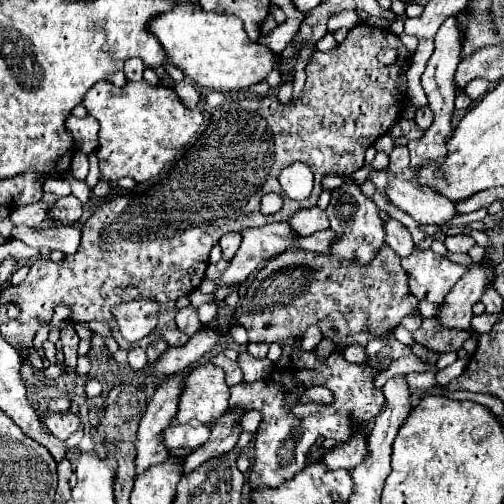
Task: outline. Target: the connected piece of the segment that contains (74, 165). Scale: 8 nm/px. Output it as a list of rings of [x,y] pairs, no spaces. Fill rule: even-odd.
[[[81,151],[75,153],[75,157],[71,161],[71,173],[73,173],[75,179],[85,181],[85,177],[89,173],[89,163],[87,163],[87,155],[85,153],[81,153]]]

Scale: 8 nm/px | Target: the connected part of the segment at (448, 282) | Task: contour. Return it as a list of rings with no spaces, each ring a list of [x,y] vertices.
[[[415,247],[411,255],[401,257],[401,267],[407,273],[413,295],[433,303],[441,303],[449,289],[453,289],[459,277],[467,271],[467,267],[451,263],[431,249],[421,251],[419,247]]]

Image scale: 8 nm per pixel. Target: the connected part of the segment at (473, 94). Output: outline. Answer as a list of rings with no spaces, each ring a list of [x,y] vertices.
[[[473,79],[473,81],[465,87],[465,95],[467,95],[471,101],[475,101],[475,99],[479,99],[481,95],[485,95],[487,89],[489,89],[489,81],[485,81],[485,79]]]

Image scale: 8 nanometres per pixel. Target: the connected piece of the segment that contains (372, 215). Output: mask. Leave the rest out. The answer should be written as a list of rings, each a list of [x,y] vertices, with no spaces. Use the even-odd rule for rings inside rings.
[[[353,185],[351,189],[333,191],[331,203],[325,209],[325,213],[329,217],[329,229],[343,235],[331,243],[329,255],[341,261],[353,261],[355,265],[365,265],[365,261],[373,261],[377,249],[385,245],[385,223],[379,217],[379,207],[369,197],[365,197],[357,189],[357,185]]]

